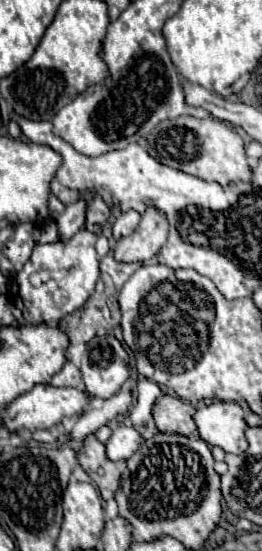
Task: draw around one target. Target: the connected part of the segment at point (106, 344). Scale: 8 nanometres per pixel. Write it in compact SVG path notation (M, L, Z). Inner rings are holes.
M99 334L87 342L81 372L91 396L111 398L131 374L129 354L115 336Z

